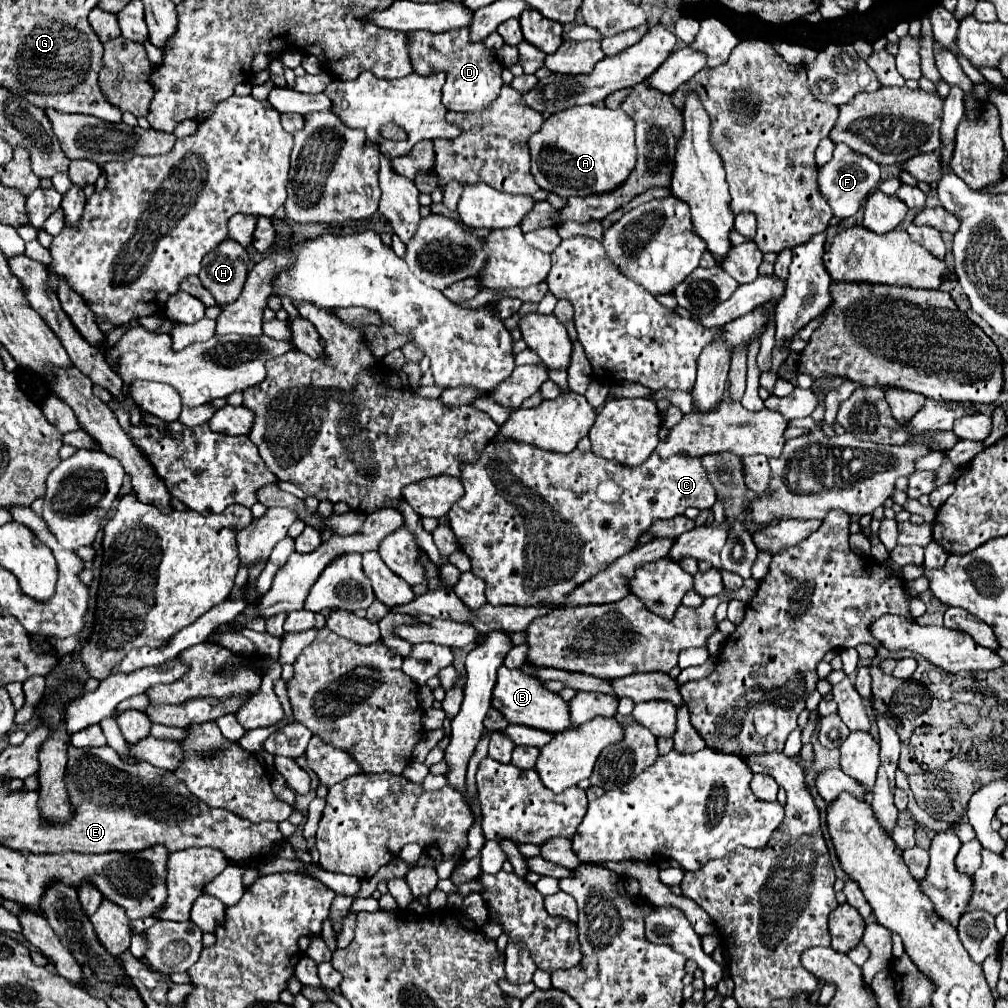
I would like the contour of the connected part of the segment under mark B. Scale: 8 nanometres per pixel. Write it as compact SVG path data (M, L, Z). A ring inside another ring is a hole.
M504 665L498 669L498 679L492 693L492 707L498 709L506 717L506 721L510 719L510 723L518 723L534 729L546 729L550 733L560 733L570 727L566 701L562 701L556 693L546 691L540 679L522 673L522 669L508 669Z

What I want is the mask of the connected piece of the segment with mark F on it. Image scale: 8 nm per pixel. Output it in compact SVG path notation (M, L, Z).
M842 143L836 145L836 153L834 153L832 161L818 169L820 193L822 193L822 197L826 197L830 209L834 211L834 217L838 217L838 219L852 217L860 209L864 197L868 197L868 193L876 187L878 179L880 179L878 163L874 163L870 157L856 153L854 149L850 149L848 145L842 145Z

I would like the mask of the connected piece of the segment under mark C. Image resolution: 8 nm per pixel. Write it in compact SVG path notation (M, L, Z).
M492 441L474 465L462 465L460 471L466 493L448 513L450 527L458 537L460 549L470 557L472 573L486 581L490 605L560 605L576 585L592 579L618 557L632 551L652 519L672 519L682 515L686 507L712 509L716 503L714 487L708 483L708 475L696 457L662 459L658 453L652 453L646 463L626 467L578 449L560 455L520 441Z

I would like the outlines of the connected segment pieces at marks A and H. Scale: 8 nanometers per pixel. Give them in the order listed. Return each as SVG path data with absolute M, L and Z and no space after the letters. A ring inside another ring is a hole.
M584 105L552 113L538 133L528 141L532 157L532 175L540 189L560 197L606 193L626 181L636 165L634 121L624 111Z
M232 239L222 241L222 245L204 257L198 277L216 299L216 305L222 307L238 299L246 281L248 263L248 251Z

